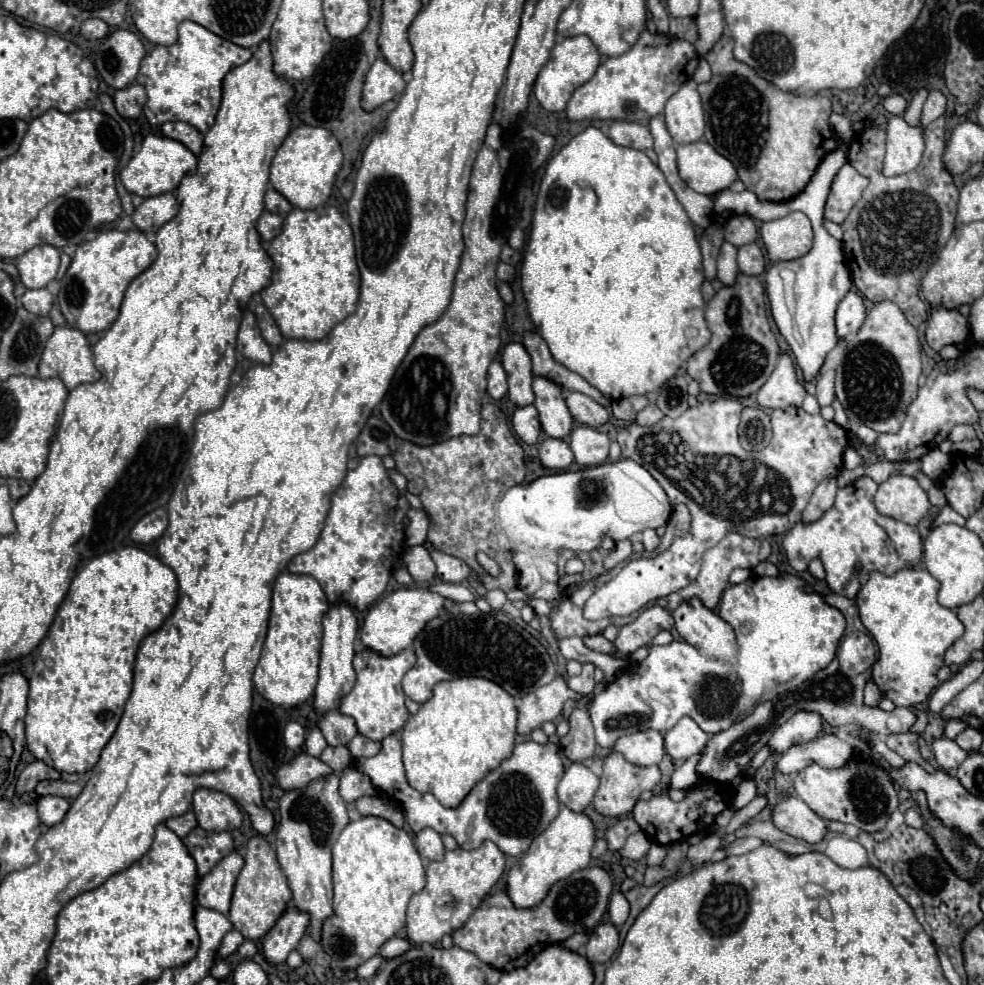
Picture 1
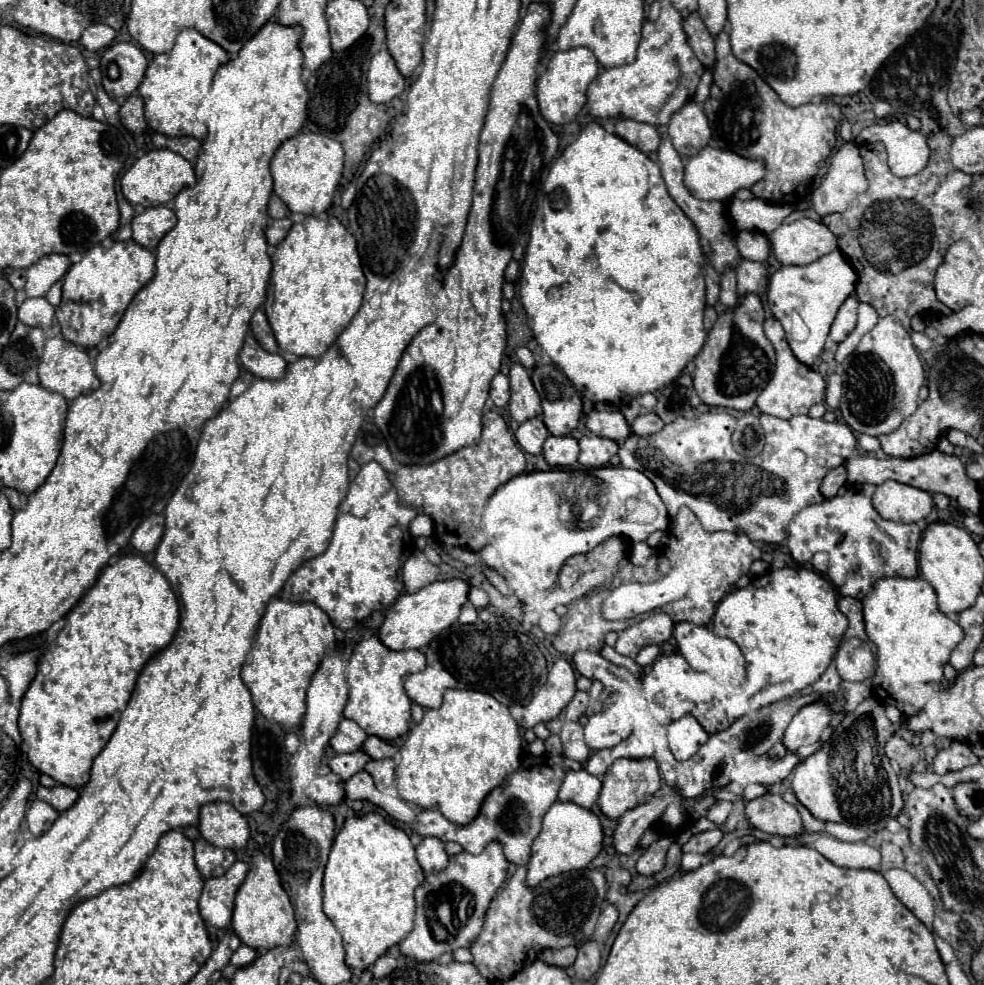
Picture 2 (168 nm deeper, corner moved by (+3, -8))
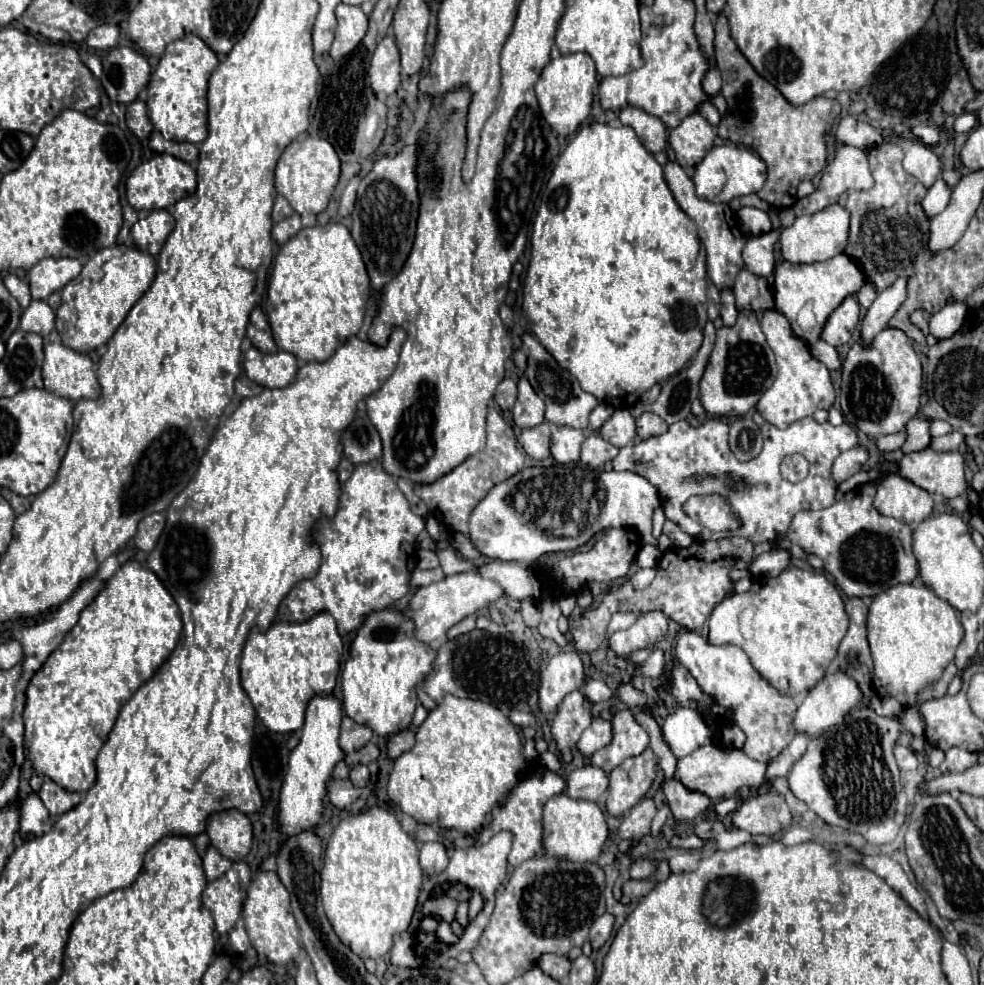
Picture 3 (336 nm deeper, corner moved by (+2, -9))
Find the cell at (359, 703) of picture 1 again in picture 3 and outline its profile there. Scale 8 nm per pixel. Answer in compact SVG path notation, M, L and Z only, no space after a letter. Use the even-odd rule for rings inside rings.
M374 611L358 629L342 671L342 703L346 715L370 727L380 737L408 729L418 705L416 683L428 675L434 659L436 651L414 637L412 619L404 619L400 611Z

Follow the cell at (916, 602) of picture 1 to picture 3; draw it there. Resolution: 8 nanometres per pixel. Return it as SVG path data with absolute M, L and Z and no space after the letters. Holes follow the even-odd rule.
M896 585L882 591L871 601L867 616L867 639L874 659L874 675L880 679L888 695L898 699L904 707L914 707L918 703L920 691L926 689L930 683L936 683L942 677L946 665L954 659L956 647L964 637L962 623L956 617L956 611L924 585Z

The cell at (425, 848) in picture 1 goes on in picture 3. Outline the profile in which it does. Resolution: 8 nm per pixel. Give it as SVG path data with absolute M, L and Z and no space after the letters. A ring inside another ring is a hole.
M424 843L420 849L420 867L424 875L440 875L448 867L446 847L442 843Z

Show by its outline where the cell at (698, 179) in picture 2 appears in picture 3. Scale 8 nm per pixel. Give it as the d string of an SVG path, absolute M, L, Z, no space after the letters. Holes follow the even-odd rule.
M720 145L712 147L708 155L694 167L692 181L696 185L696 193L700 199L712 203L730 203L734 197L756 193L766 181L766 163L748 149L736 145Z

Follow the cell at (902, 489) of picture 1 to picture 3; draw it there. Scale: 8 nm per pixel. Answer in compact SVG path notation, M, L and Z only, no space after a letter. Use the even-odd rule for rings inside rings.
M890 473L878 481L874 507L882 515L904 521L915 530L932 514L934 501L928 491L916 487L908 479Z

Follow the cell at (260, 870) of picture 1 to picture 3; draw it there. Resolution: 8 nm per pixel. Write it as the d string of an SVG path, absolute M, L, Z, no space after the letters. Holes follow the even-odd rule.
M264 869L256 871L256 875L246 891L246 899L242 905L242 919L244 919L244 927L250 937L250 943L270 963L286 965L298 957L300 929L298 929L294 915L290 913L290 895L288 895L286 887L280 883L276 871L264 871Z

